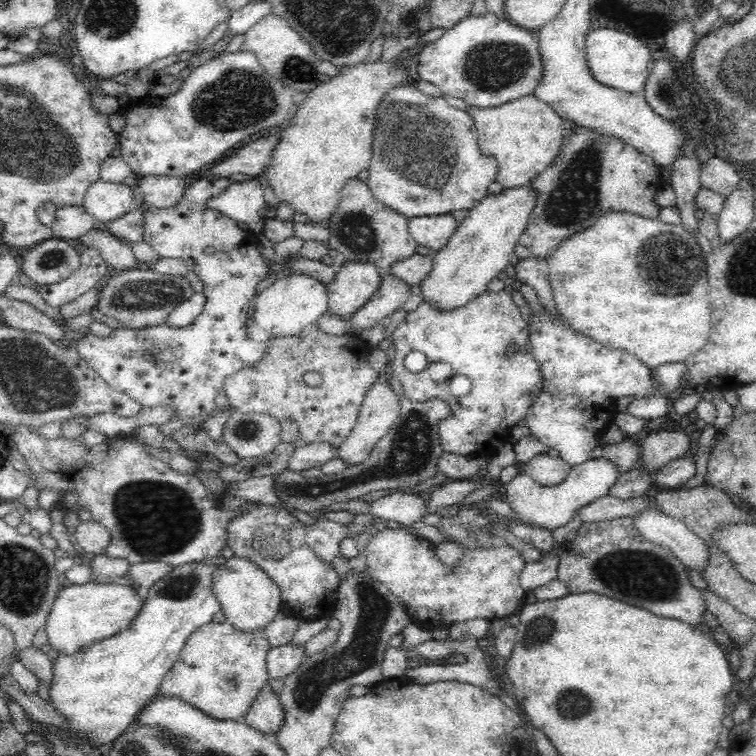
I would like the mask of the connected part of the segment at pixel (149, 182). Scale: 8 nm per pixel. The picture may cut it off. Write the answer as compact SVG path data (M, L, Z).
M141 175L136 188L140 202L150 207L175 207L187 189L184 177Z

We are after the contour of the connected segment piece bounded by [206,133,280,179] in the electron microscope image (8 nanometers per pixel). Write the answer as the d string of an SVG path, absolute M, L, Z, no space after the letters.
M270 133L266 138L257 139L245 147L240 147L236 153L206 169L207 176L229 179L232 174L247 174L258 178L260 174L264 174L279 138L280 135Z

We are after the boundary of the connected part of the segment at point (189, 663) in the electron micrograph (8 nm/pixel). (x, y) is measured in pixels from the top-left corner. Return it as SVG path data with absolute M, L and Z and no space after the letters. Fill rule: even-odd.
M228 621L203 624L186 639L157 692L177 696L215 720L241 720L268 680L266 658L270 649L263 631L238 631Z

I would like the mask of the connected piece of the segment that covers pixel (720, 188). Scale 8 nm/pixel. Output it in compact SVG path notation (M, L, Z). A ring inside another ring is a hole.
M720 156L706 160L702 165L699 177L702 188L710 189L724 198L736 190L741 180L737 167Z

